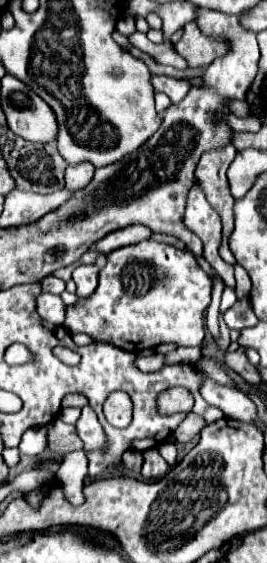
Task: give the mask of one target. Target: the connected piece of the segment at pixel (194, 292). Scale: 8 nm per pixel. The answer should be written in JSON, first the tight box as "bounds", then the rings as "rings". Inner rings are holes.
{"bounds":[65,241,211,353],"rings":[[[141,241],[135,245],[119,247],[107,255],[105,267],[99,271],[99,285],[89,297],[79,297],[75,305],[67,305],[65,331],[85,333],[93,341],[111,343],[123,351],[139,353],[143,349],[155,349],[161,343],[175,343],[177,347],[195,347],[205,337],[205,309],[211,301],[211,279],[199,267],[197,259],[187,249],[177,249],[169,243]]]}

